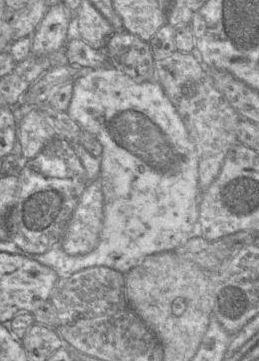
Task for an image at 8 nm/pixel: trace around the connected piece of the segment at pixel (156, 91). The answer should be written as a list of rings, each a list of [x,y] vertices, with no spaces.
[[[111,67],[87,70],[74,80],[72,98],[66,113],[82,130],[93,134],[101,143],[100,180],[104,196],[103,225],[96,247],[88,254],[68,255],[62,247],[43,254],[25,256],[45,266],[55,266],[59,279],[94,266],[105,266],[126,274],[149,255],[174,251],[198,230],[199,187],[198,153],[188,130],[157,80],[137,82]]]

